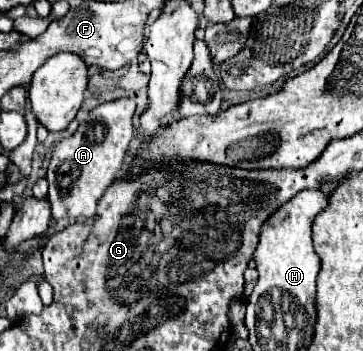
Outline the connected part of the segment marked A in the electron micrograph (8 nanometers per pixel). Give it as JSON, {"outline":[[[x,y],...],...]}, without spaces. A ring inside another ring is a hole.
{"outline":[[[131,98],[105,102],[87,114],[87,118],[79,124],[77,132],[71,138],[65,138],[55,146],[47,168],[49,204],[53,222],[65,216],[89,218],[95,214],[99,198],[123,168],[125,154],[135,136],[131,124],[133,112],[135,112],[135,100]]]}

